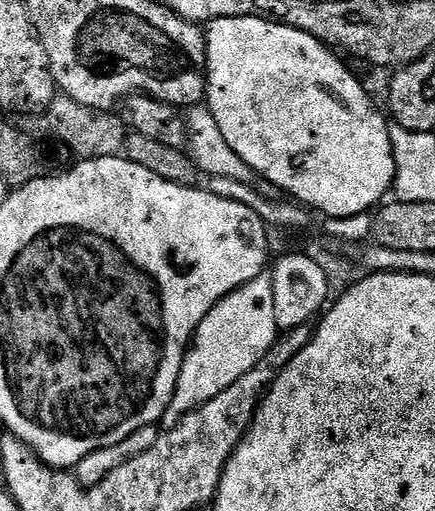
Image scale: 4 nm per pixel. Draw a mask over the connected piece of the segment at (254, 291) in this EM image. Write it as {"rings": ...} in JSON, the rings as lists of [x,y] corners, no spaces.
{"rings":[[[264,273],[231,295],[225,295],[210,310],[208,317],[204,317],[194,332],[192,346],[186,352],[172,401],[160,420],[163,428],[175,427],[183,415],[224,393],[228,385],[240,381],[240,377],[244,377],[244,373],[248,373],[248,369],[252,369],[260,357],[272,349],[280,337],[276,325],[276,305],[272,301],[273,288],[273,278]]]}

